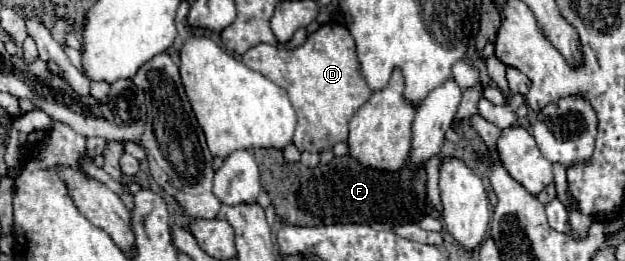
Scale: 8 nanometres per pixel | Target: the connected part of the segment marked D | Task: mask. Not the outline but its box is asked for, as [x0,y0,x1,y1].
[243,21,373,151]

